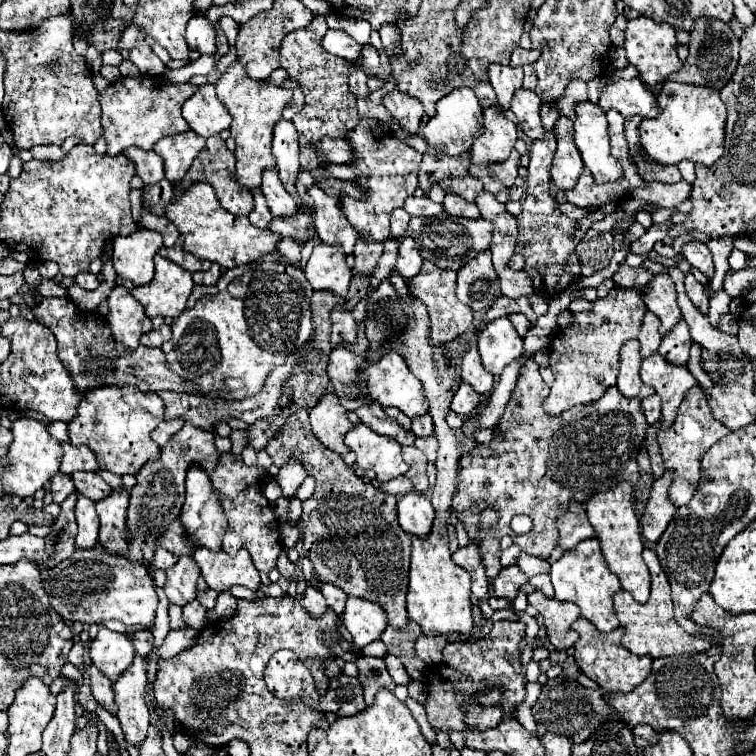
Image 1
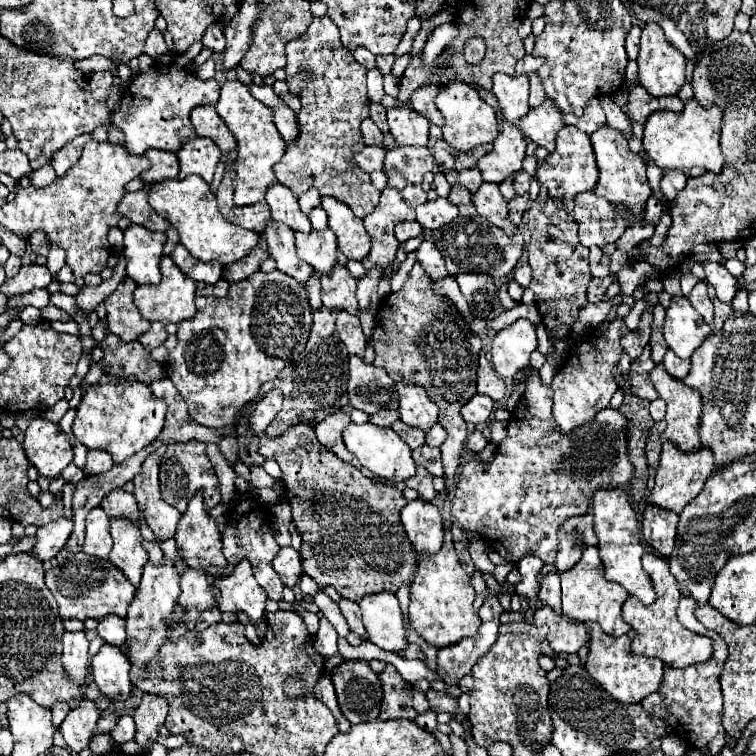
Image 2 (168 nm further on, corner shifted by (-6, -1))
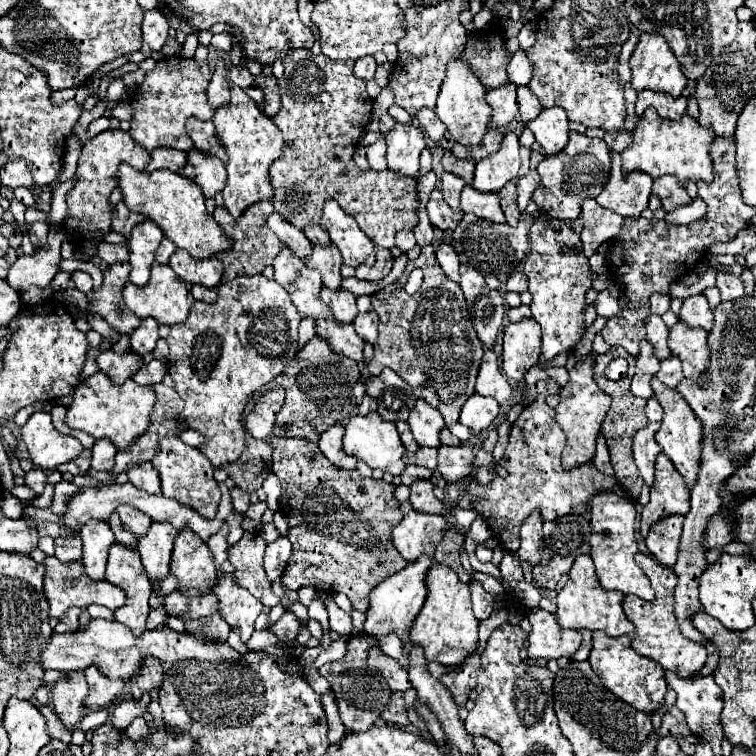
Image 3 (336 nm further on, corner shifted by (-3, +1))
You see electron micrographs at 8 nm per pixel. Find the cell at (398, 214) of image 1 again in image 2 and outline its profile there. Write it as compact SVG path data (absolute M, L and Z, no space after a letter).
M402 222L396 226L396 238L398 242L406 242L410 238L416 238L422 234L422 226L418 222Z

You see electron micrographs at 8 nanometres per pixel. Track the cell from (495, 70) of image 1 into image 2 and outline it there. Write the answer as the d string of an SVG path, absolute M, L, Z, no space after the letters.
M494 74L492 94L498 100L504 120L518 122L528 108L528 78L526 76L506 76Z

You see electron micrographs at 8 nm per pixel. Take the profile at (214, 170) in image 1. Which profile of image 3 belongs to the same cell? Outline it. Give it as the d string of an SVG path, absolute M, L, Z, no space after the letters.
M259 202L257 206L249 206L249 210L245 210L245 214L241 214L241 218L233 218L229 214L229 210L225 210L225 206L217 206L213 212L213 218L219 222L219 226L223 228L223 232L233 238L233 250L231 252L221 252L217 254L217 258L223 264L223 278L221 282L229 282L237 276L253 276L253 274L261 274L265 270L265 266L269 266L273 262L273 258L279 252L279 238L267 228L267 216L273 212L273 204L271 202Z

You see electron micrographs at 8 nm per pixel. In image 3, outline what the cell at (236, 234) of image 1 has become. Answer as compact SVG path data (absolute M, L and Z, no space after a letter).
M121 166L119 170L119 186L125 196L123 202L129 206L129 210L147 214L177 248L187 250L193 258L211 258L233 246L233 242L229 242L229 238L225 238L223 230L217 226L215 218L207 212L205 196L201 190L197 190L197 186L193 186L193 182L189 182L189 178L171 170L139 172L131 166Z

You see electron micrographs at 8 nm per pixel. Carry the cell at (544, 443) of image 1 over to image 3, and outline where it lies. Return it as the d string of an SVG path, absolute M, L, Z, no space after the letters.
M540 380L536 384L537 398L521 412L521 416L513 422L511 426L511 438L509 438L509 444L505 448L505 456L499 460L499 466L507 468L509 476L507 478L501 478L497 472L493 474L493 480L489 484L481 484L477 482L473 476L465 478L463 480L463 492L469 494L469 496L479 496L477 502L471 502L473 510L489 524L491 532L493 532L493 538L499 540L499 544L503 546L503 550L507 552L517 552L519 550L519 528L521 528L521 522L525 522L525 518L541 508L541 518L543 522L547 520L555 520L555 518L561 518L561 516L567 516L567 514L583 514L589 506L589 500L593 498L593 494L601 492L601 490L609 490L609 488L615 488L617 486L617 478L615 476L609 476L609 474L603 474L595 468L593 460L587 462L587 464L581 464L581 466L575 466L571 470L563 470L561 455L564 446L566 445L566 437L564 432L561 432L561 428L557 426L555 422L555 410L551 410L547 406L545 399L548 395L547 386L544 380Z

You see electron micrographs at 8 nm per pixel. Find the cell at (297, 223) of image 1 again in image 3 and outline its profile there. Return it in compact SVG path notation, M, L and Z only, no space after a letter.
M315 244L313 254L303 260L309 268L317 268L321 272L321 280L327 288L337 290L341 286L341 254L335 246Z

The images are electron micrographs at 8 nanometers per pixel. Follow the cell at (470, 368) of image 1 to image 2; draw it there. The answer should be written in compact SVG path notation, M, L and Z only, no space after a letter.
M480 358L480 366L478 366L478 394L486 394L496 402L506 398L504 380L494 372L492 364L486 358Z

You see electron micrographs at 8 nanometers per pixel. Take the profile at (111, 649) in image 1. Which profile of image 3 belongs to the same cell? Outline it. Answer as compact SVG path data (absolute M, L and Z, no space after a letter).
M89 666L85 670L85 676L87 676L87 684L89 684L89 696L85 700L85 706L105 708L105 706L109 706L109 702L113 702L117 698L117 694L123 692L125 682L123 680L105 678L97 670L97 666Z

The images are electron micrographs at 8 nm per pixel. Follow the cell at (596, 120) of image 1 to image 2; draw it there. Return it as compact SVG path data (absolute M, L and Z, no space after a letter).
M602 126L590 138L592 138L592 148L596 152L596 162L598 162L598 170L600 170L600 180L598 180L594 194L606 198L610 204L624 206L632 214L642 212L646 206L646 200L652 194L652 188L648 184L648 176L646 176L644 160L638 154L630 152L628 142L624 140L624 136L618 130Z

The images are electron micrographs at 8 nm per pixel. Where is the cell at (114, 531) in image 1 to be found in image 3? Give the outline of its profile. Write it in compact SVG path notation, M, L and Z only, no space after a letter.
M115 542L109 548L105 578L127 592L127 602L115 612L115 620L131 628L135 634L141 634L145 630L145 620L151 610L151 586L141 566L137 550Z

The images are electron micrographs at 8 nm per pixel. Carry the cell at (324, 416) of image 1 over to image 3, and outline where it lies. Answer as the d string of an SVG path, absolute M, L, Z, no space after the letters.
M343 424L337 426L329 426L329 430L325 430L325 434L321 434L319 438L319 448L321 452L337 466L337 468L355 468L357 458L347 456L341 448L341 438L343 438Z

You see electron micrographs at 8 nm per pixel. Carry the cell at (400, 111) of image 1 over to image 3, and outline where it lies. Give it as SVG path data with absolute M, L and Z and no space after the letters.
M401 124L387 132L387 164L405 176L417 176L419 156L425 148L425 132L417 124Z

